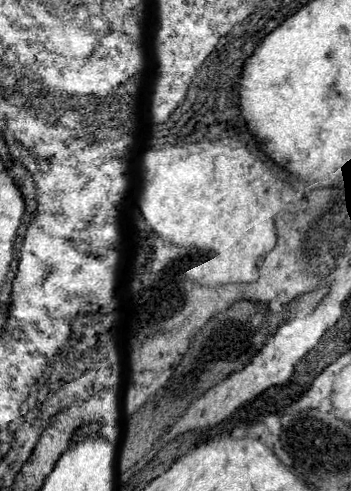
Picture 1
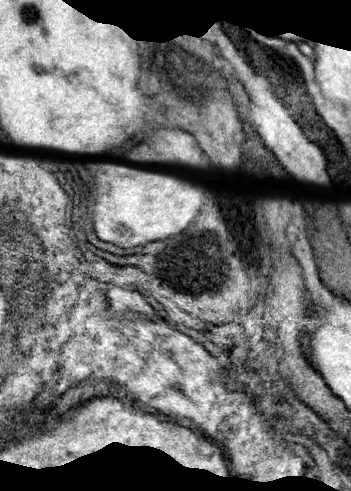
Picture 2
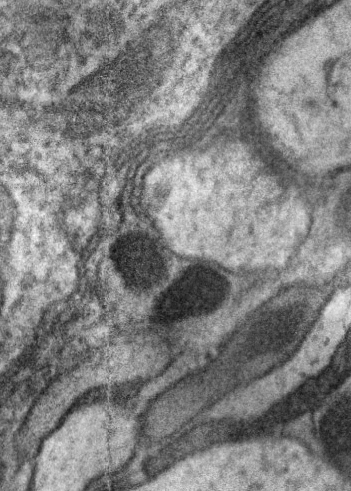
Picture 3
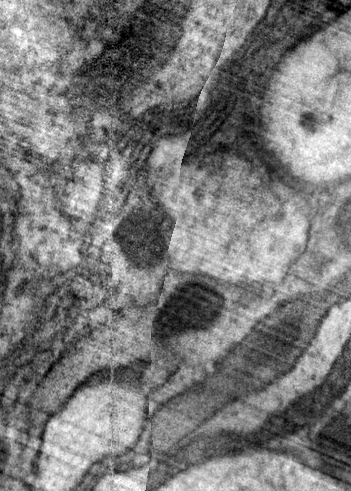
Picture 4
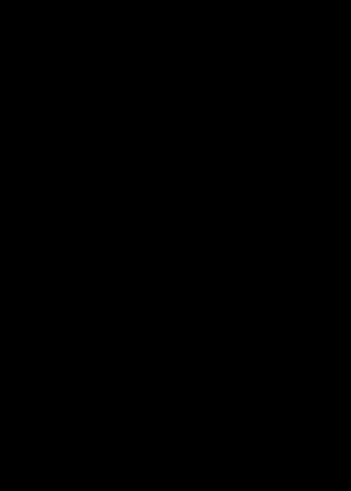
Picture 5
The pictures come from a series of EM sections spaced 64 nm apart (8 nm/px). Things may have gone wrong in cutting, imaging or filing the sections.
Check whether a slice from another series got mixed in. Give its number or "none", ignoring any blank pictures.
none

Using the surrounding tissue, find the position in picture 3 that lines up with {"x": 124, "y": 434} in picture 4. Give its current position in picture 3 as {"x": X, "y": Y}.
{"x": 121, "y": 451}

